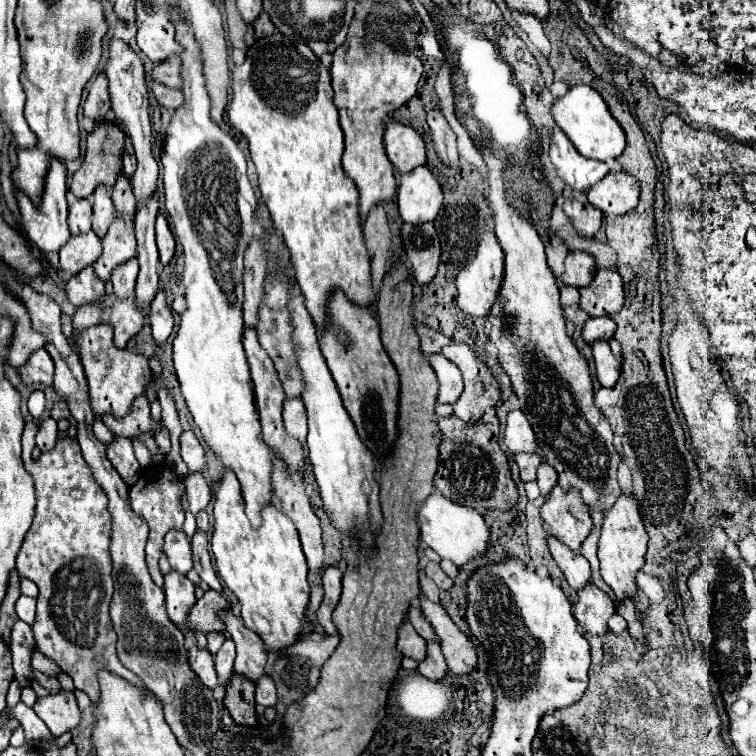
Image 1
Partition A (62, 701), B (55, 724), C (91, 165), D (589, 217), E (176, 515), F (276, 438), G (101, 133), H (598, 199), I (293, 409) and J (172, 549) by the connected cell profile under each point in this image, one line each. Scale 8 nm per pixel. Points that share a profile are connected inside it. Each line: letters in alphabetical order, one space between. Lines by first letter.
A B
C G
D
E
F
H
I
J

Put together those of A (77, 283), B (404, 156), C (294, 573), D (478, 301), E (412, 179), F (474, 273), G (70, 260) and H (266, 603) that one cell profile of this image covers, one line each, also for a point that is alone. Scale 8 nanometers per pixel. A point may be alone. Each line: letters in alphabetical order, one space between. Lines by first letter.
A
B
C H
D F
E
G

